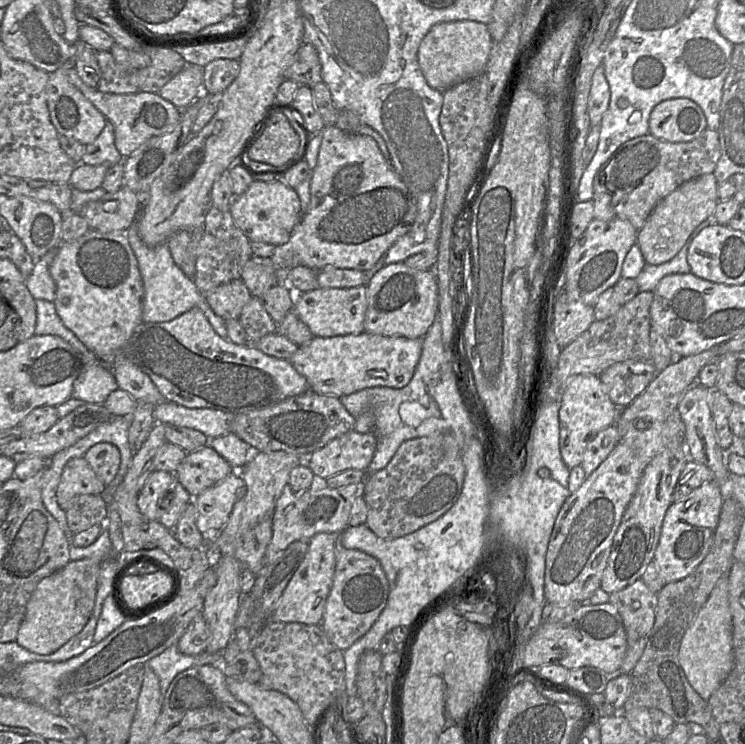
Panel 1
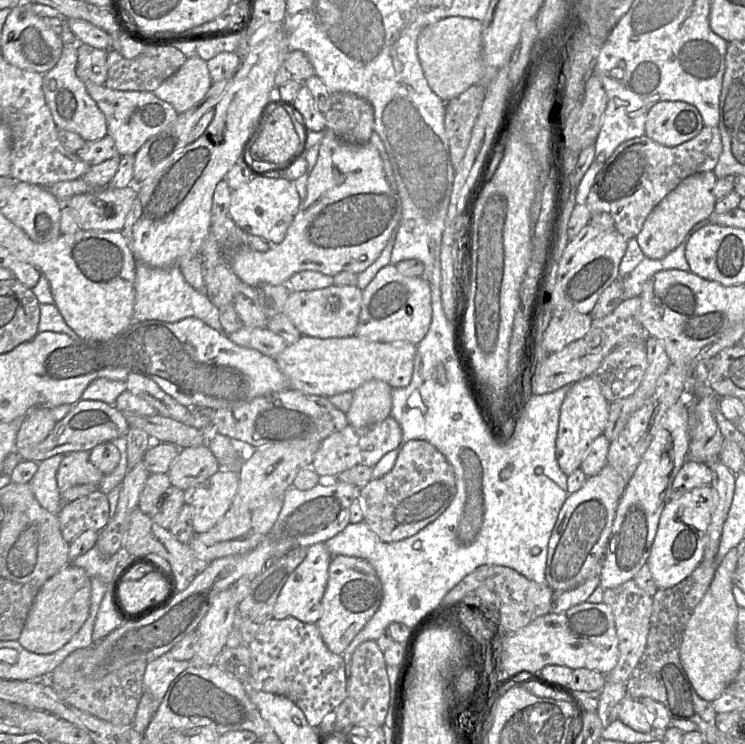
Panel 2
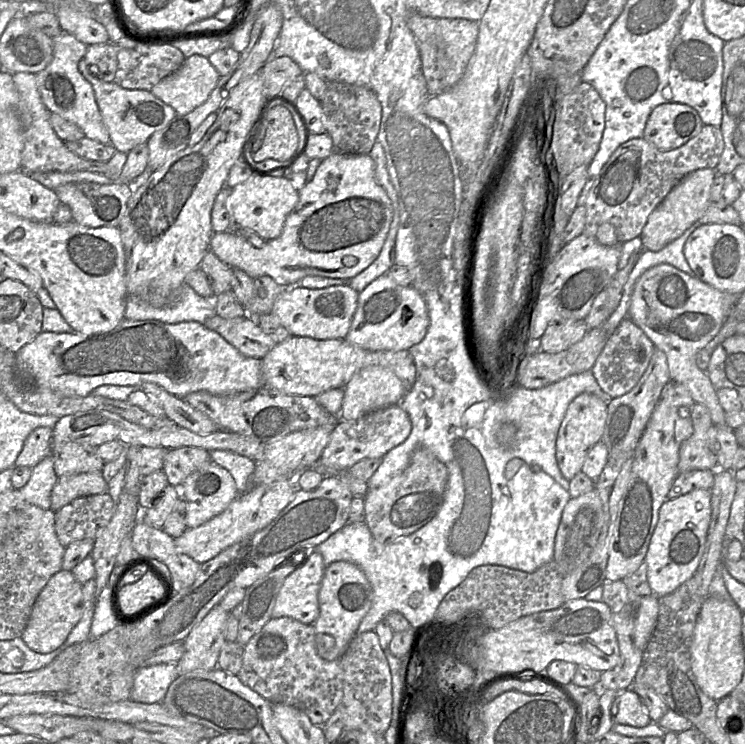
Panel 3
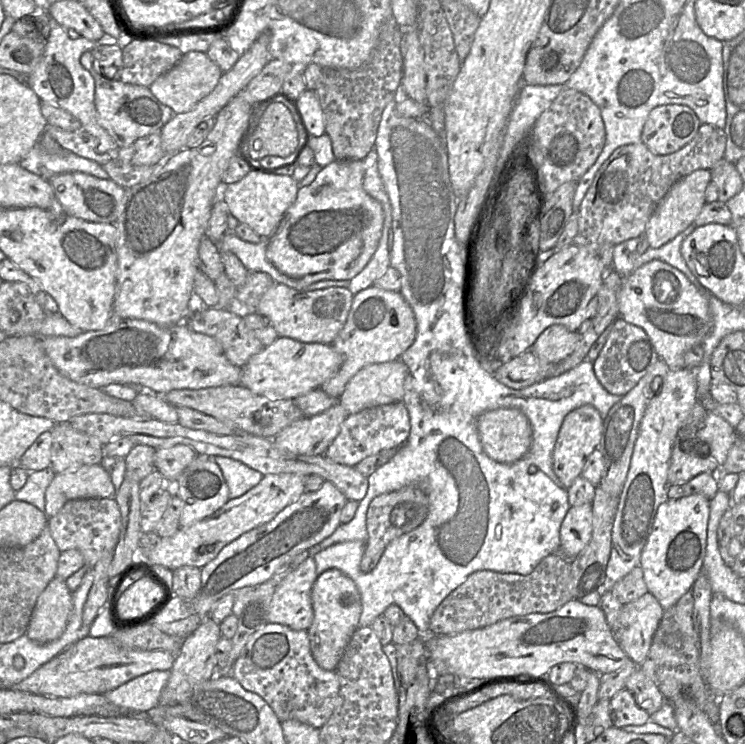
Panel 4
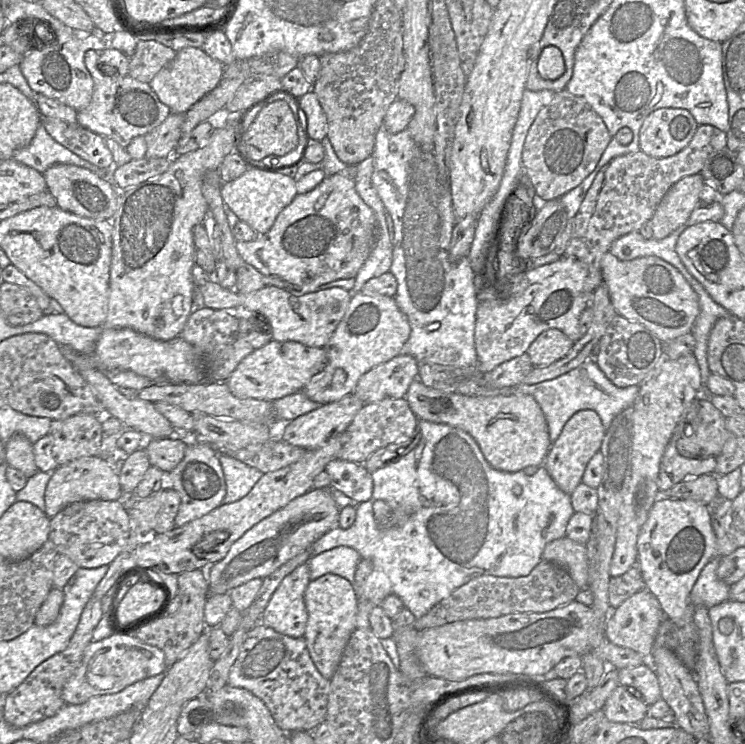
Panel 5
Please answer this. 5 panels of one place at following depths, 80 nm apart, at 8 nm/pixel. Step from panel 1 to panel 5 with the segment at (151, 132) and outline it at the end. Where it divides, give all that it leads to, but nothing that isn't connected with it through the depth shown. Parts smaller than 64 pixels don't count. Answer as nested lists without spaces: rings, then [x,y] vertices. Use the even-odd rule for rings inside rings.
[[[88,50],[84,56],[85,66],[93,79],[93,95],[89,105],[77,112],[77,123],[96,134],[114,139],[126,148],[133,138],[151,132],[173,112],[160,101],[149,84],[129,75],[111,77],[102,73],[98,68],[99,53]]]

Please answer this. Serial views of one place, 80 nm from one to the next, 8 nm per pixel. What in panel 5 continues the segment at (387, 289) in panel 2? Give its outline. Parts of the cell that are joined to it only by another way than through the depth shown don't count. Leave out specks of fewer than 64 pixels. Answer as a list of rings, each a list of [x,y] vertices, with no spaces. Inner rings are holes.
[[[361,292],[352,294],[344,317],[324,347],[328,356],[326,367],[301,392],[319,404],[335,402],[353,394],[362,375],[400,354],[410,332],[409,321],[394,297],[370,296]]]

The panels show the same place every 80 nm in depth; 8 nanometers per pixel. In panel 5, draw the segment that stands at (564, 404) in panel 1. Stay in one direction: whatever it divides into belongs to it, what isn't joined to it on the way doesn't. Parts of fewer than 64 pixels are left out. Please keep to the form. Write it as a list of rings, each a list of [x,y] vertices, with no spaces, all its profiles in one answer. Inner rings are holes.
[[[580,410],[564,425],[561,434],[552,443],[543,465],[557,486],[571,495],[582,482],[590,459],[600,450],[605,430],[599,415],[593,410]]]

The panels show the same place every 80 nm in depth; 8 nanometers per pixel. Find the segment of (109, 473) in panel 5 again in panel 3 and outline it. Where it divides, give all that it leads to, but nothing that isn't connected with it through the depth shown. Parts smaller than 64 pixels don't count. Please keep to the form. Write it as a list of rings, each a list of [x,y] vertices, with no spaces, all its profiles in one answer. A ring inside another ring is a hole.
[[[102,471],[58,478],[51,491],[50,509],[57,512],[76,498],[106,493],[107,489],[108,483],[104,480]]]

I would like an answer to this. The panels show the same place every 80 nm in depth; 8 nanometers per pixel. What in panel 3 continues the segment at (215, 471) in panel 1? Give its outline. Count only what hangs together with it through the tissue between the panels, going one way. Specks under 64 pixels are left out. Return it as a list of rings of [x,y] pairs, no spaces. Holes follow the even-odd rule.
[[[180,447],[169,449],[163,461],[162,471],[168,484],[180,486],[195,471],[212,462],[210,452],[198,447]]]

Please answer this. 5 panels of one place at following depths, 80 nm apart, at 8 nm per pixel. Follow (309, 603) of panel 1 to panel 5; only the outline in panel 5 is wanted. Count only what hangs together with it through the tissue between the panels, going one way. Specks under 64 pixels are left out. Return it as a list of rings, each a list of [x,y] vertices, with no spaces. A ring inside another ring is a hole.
[[[307,562],[282,580],[269,600],[260,624],[292,638],[303,637],[308,620],[304,593],[310,582]]]

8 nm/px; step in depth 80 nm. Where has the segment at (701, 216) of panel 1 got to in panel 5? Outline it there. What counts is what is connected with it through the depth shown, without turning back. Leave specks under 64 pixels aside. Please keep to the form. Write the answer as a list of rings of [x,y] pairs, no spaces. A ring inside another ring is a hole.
[[[700,173],[685,176],[677,181],[662,198],[651,218],[653,237],[666,238],[684,225],[700,201],[705,181]]]

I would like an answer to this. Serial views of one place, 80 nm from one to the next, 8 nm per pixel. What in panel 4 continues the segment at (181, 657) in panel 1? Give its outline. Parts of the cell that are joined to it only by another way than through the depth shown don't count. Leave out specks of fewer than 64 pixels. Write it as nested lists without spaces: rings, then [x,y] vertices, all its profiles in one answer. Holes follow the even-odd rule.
[[[151,671],[103,694],[129,714],[144,713],[159,705],[170,671]]]

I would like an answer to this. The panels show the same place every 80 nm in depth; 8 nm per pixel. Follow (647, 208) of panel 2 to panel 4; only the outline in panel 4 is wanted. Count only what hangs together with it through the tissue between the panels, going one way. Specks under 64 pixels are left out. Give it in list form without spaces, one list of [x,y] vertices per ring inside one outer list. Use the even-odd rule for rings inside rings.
[[[701,124],[694,138],[680,150],[667,154],[652,153],[643,142],[618,147],[601,165],[579,208],[578,232],[572,244],[599,255],[604,244],[616,245],[637,238],[660,201],[681,178],[699,169],[711,169],[723,158],[724,130]]]

